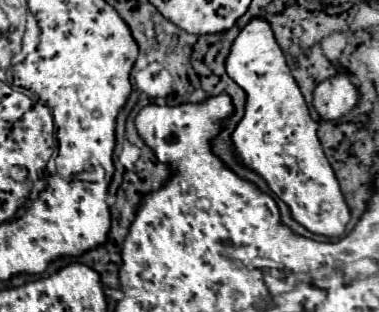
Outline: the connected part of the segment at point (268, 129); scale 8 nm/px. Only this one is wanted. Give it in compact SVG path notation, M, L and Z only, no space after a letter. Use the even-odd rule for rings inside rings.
M253 17L239 31L239 35L235 37L231 51L225 59L225 71L247 95L245 113L231 133L231 141L233 141L233 147L235 147L235 153L239 157L241 165L255 171L257 175L261 175L265 179L267 187L273 191L273 195L289 207L291 217L301 227L305 227L309 233L323 235L323 237L341 237L345 233L345 225L349 223L349 207L343 201L335 173L323 153L321 141L317 137L317 123L309 117L307 103L305 103L305 99L303 99L303 95L291 75L291 69L287 67L285 53L277 45L271 25L263 17ZM323 199L333 205L331 211L319 209L319 203Z

